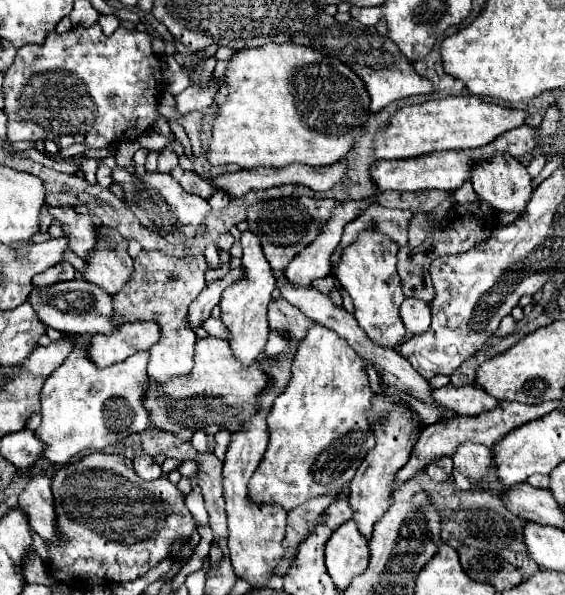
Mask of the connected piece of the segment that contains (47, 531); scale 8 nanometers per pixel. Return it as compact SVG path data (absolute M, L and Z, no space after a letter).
M34 475L22 489L18 497L18 507L26 513L32 531L36 531L42 539L54 541L58 537L50 477Z

